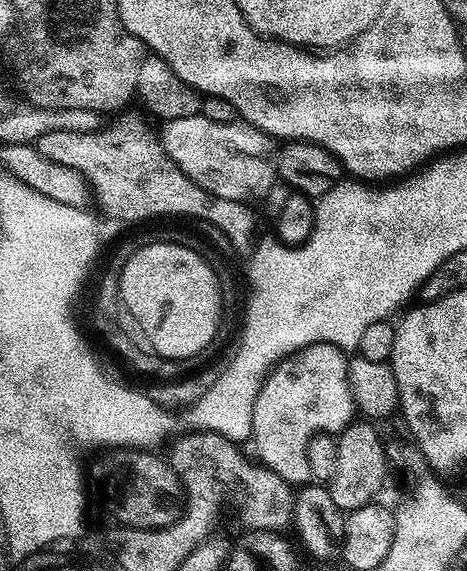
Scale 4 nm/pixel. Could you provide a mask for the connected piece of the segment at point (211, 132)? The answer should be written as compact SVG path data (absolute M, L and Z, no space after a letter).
M200 113L164 122L159 134L166 154L212 197L251 203L264 198L277 181L276 140L244 121L214 123Z

